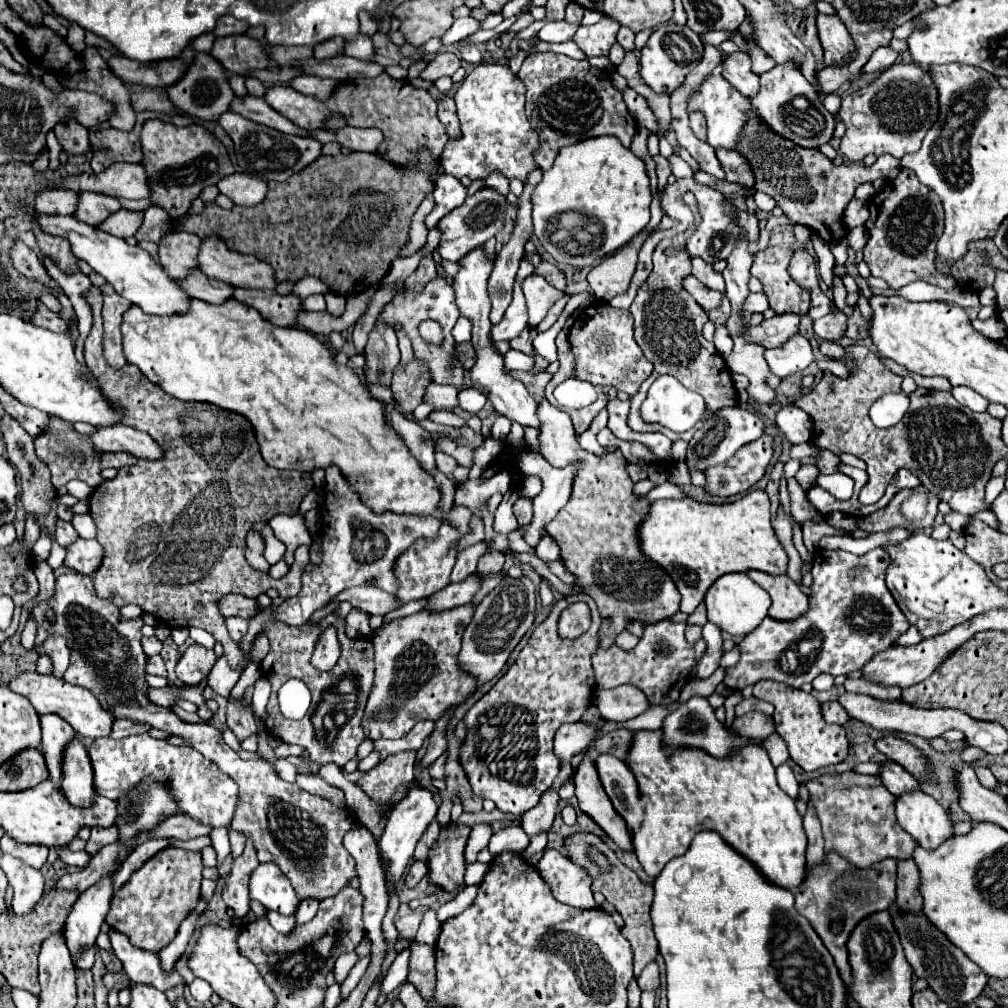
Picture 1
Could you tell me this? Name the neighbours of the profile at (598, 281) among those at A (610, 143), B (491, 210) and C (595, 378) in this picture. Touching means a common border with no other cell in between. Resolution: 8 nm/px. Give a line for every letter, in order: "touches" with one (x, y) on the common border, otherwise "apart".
A: touches (640, 231)
B: apart
C: touches (600, 300)

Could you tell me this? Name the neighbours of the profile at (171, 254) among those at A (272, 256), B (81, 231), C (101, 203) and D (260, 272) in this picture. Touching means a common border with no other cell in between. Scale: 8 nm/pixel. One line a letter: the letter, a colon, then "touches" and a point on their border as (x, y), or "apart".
A: touches (189, 232)
B: touches (164, 271)
C: apart
D: touches (197, 254)

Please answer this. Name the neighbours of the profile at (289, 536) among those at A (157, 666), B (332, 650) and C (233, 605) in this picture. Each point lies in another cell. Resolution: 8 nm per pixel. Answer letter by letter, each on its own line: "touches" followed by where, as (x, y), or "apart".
A: apart
B: apart
C: apart

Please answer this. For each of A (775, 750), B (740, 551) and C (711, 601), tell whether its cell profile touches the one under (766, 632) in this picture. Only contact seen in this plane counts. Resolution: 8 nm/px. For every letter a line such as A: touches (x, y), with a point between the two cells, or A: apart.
A: apart
B: apart
C: touches (756, 627)

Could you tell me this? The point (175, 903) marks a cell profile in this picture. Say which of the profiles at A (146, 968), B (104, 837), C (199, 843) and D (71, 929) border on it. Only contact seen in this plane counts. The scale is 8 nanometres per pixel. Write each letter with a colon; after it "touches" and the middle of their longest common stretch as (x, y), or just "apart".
A: touches (132, 943)
B: apart
C: touches (185, 848)
D: touches (109, 906)

